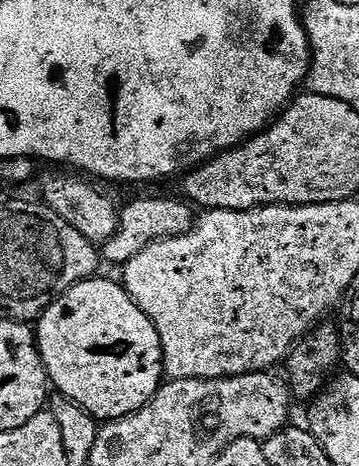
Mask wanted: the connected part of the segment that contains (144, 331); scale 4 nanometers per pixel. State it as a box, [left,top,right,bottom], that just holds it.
[37,276,165,420]

